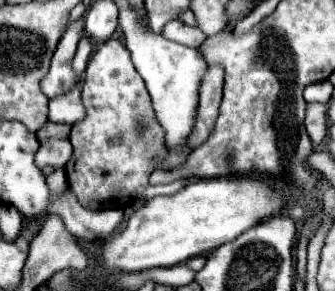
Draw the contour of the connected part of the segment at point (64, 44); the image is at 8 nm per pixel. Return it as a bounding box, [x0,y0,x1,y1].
[40,18,84,98]

